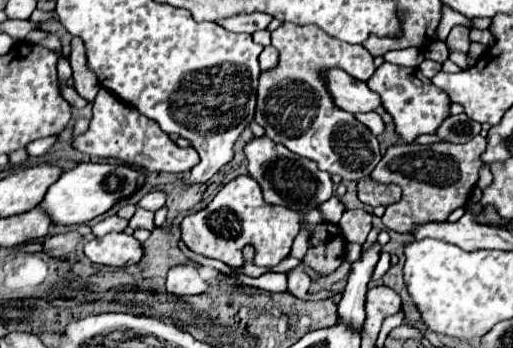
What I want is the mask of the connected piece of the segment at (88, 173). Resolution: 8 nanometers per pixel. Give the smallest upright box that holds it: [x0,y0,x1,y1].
[39,163,145,225]

